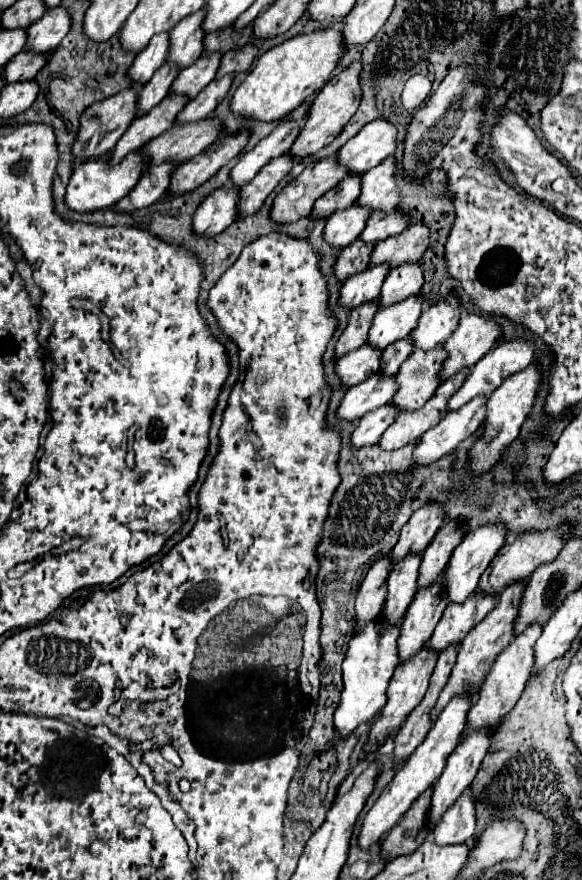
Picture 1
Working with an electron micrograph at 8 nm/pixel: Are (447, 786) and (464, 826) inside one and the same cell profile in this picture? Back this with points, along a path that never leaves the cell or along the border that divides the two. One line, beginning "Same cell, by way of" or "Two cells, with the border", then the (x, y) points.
Two cells, with the border (431, 835), (438, 822), (442, 819), (442, 816), (448, 811), (448, 808), (451, 808), (454, 802), (471, 787)

